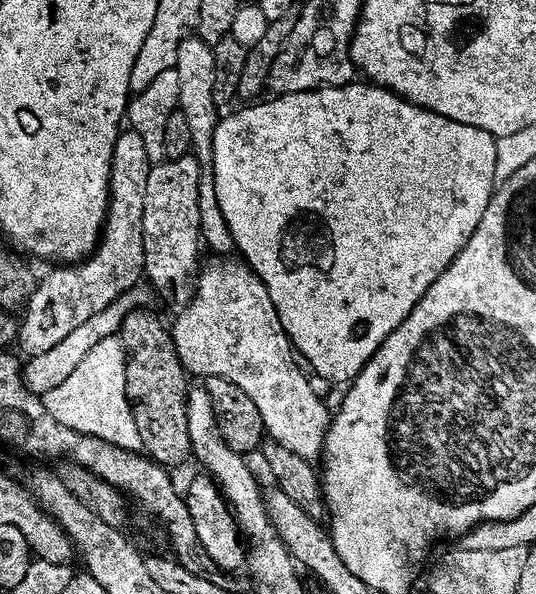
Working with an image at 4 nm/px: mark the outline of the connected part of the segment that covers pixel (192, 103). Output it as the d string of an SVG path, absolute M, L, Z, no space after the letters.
M189 34L178 46L178 58L176 59L176 69L178 70L178 108L186 116L186 121L190 124L190 134L192 135L192 149L196 161L200 164L200 181L198 182L198 206L200 207L200 235L203 243L208 244L216 254L228 254L233 251L232 236L228 233L226 218L222 218L222 210L216 201L216 191L214 190L214 178L212 177L212 135L216 129L218 119L218 106L214 102L214 82L216 81L216 63L212 53L212 45L202 42L199 36Z

